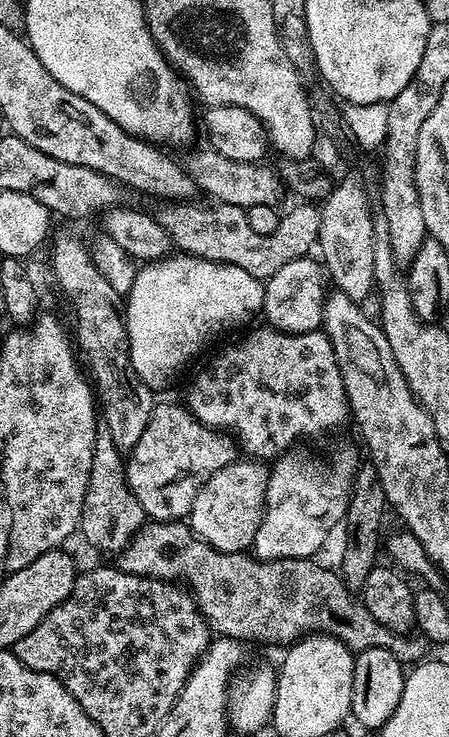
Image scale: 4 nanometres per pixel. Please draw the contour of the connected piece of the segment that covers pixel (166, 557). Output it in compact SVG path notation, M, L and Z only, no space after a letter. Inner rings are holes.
M183 519L152 520L136 531L123 552L119 553L118 566L123 572L152 576L156 580L179 582L191 592L193 600L209 629L217 637L231 636L233 640L269 640L272 644L291 645L302 636L323 634L338 638L353 653L365 652L371 648L390 650L405 666L415 666L429 655L429 641L419 634L408 634L386 630L382 622L370 615L370 610L360 600L357 593L351 592L335 567L323 568L315 564L315 559L286 558L279 560L259 560L244 552L219 552L204 540L199 540L191 527Z

